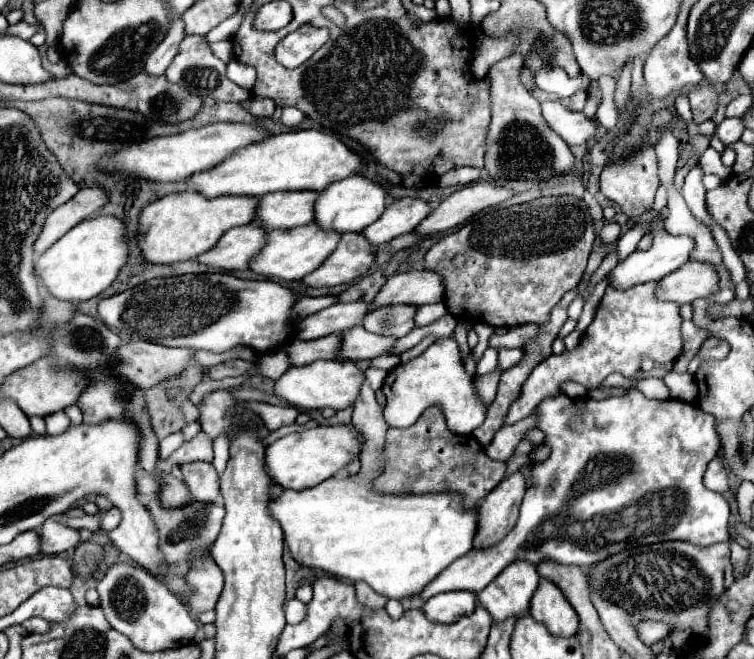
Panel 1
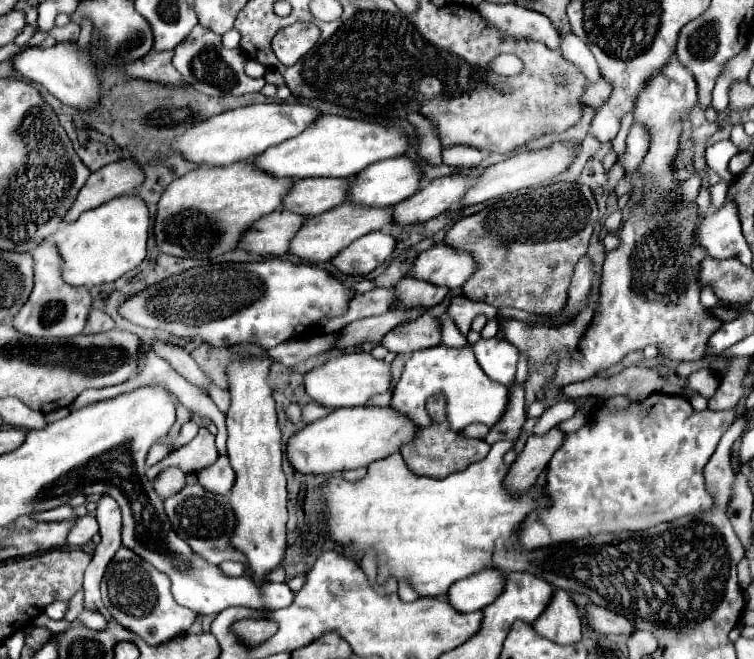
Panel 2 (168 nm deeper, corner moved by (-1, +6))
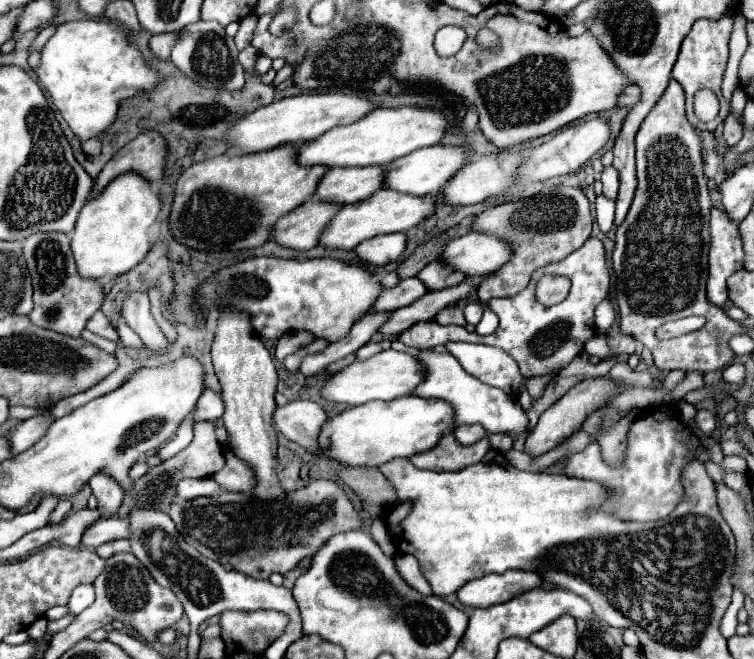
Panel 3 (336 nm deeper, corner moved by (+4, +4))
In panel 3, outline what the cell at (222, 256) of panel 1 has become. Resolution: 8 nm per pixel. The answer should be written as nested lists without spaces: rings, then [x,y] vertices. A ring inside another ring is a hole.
[[[306,200],[292,212],[278,218],[270,240],[284,248],[310,250],[318,244],[320,230],[328,224],[328,218],[332,218],[338,208],[338,204]]]

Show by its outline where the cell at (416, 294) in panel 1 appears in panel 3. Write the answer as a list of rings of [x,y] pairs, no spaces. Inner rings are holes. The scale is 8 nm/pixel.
[[[468,232],[466,236],[450,240],[438,260],[442,260],[452,272],[462,272],[464,276],[484,276],[496,272],[510,256],[510,246],[500,238]]]

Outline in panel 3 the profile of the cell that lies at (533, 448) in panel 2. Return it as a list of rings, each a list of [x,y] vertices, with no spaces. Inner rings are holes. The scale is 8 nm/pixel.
[[[592,378],[592,380],[582,380],[578,382],[572,390],[568,390],[554,406],[550,406],[538,420],[536,428],[528,434],[526,438],[526,448],[524,452],[532,458],[538,458],[546,452],[550,452],[552,448],[560,446],[568,436],[572,436],[576,430],[580,430],[582,422],[586,420],[586,416],[598,408],[602,408],[606,404],[606,400],[610,396],[614,396],[616,392],[616,384],[608,378]]]

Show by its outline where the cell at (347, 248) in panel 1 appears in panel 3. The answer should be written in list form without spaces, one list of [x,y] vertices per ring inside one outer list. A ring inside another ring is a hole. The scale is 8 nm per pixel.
[[[384,234],[360,242],[354,252],[364,264],[384,266],[396,260],[406,248],[406,234]]]

